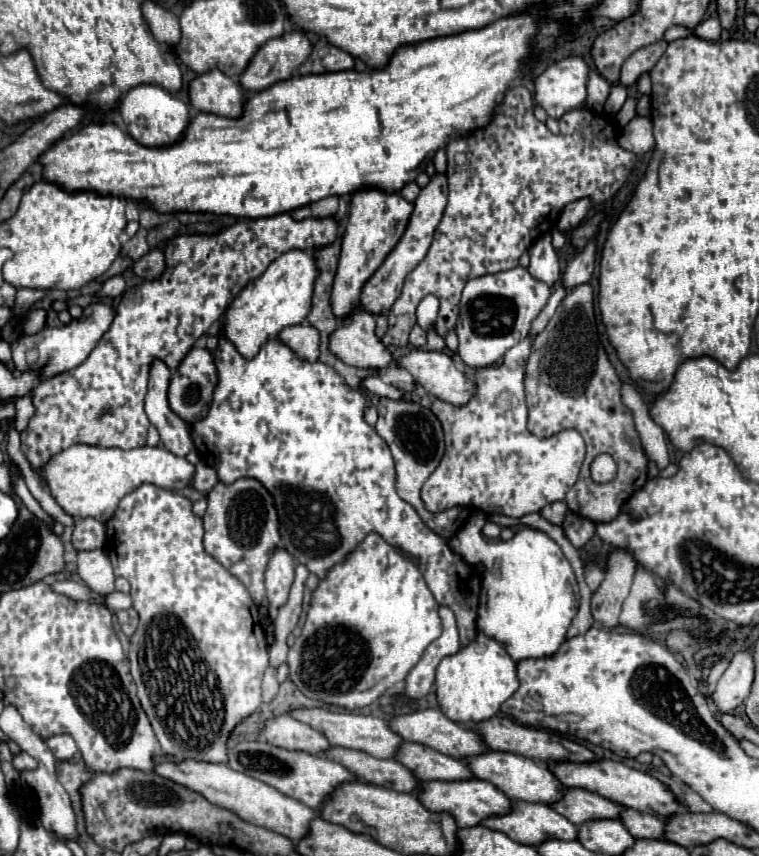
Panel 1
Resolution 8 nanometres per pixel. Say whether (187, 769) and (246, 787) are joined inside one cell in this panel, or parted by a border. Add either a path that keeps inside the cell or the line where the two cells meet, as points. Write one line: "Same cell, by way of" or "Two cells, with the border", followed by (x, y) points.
Same cell, by way of (223, 778)

